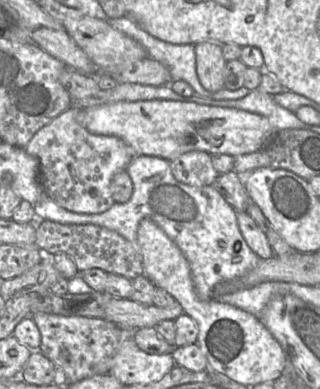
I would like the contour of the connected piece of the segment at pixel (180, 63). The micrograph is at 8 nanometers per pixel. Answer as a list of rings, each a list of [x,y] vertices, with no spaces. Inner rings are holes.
[[[137,23],[130,34],[126,30],[123,33],[139,42],[149,58],[166,66],[170,72],[171,81],[184,80],[191,85],[194,94],[208,99],[235,100],[245,97],[250,92],[244,86],[236,90],[222,88],[217,92],[207,91],[197,77],[193,44],[173,44],[162,41],[144,31]]]

